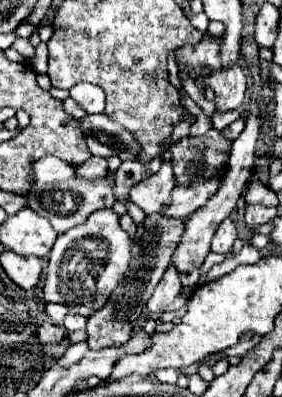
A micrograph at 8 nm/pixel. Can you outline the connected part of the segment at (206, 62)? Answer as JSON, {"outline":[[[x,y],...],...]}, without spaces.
{"outline":[[[208,34],[196,44],[176,50],[176,64],[180,72],[196,78],[204,78],[204,68],[210,68],[210,74],[222,68],[220,64],[220,38],[208,38]]]}

